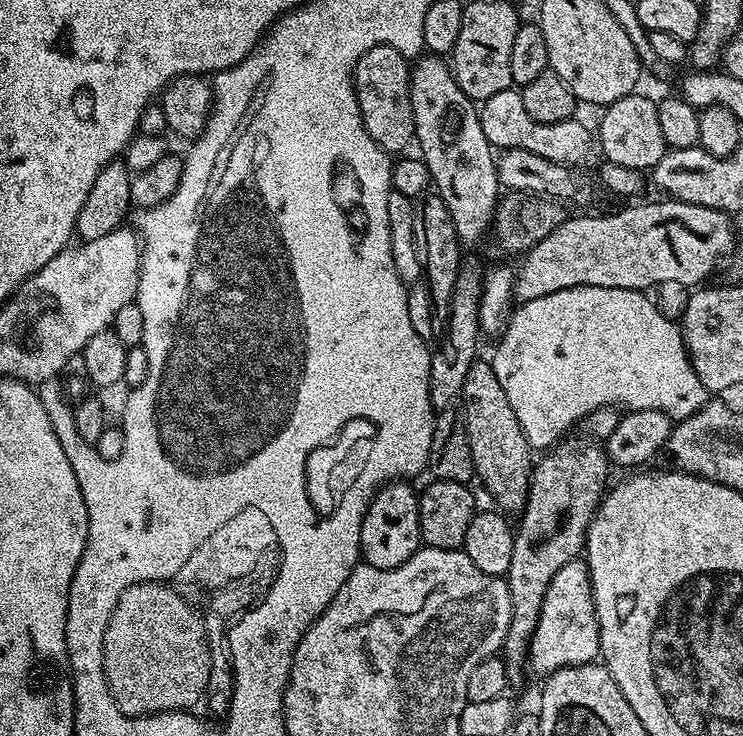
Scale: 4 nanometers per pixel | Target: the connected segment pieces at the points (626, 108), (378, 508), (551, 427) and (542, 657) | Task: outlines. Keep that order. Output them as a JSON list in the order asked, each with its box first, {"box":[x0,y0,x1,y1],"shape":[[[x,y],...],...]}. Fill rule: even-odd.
[{"box":[598,91,669,173],"shape":[[[639,91],[618,98],[618,102],[607,105],[600,116],[598,128],[598,148],[604,151],[603,159],[610,163],[633,168],[643,173],[658,162],[662,162],[664,153],[669,151],[666,138],[662,138],[662,129],[658,123],[657,101],[648,96],[640,96]]]},{"box":[360,482,418,568],"shape":[[[388,482],[377,491],[362,522],[360,554],[363,563],[375,568],[404,564],[418,547],[418,492],[408,482]]]},{"box":[490,286,710,450],"shape":[[[574,286],[570,290],[558,290],[558,294],[546,294],[546,298],[534,298],[533,300],[523,301],[511,313],[508,326],[504,329],[502,335],[499,337],[498,343],[500,345],[496,348],[496,353],[493,356],[490,356],[490,362],[494,366],[494,374],[498,374],[498,383],[502,386],[502,390],[506,390],[506,399],[510,401],[510,406],[514,406],[514,414],[518,414],[518,422],[522,426],[522,430],[526,434],[528,439],[528,444],[533,450],[548,450],[553,447],[561,439],[560,435],[567,430],[571,424],[579,425],[590,413],[596,412],[599,408],[611,408],[615,406],[620,410],[631,410],[637,412],[638,410],[662,410],[668,416],[671,416],[673,421],[679,422],[682,420],[687,420],[688,417],[694,415],[694,413],[699,412],[705,404],[709,403],[710,393],[706,386],[702,386],[702,382],[698,378],[698,374],[694,370],[694,366],[690,362],[688,357],[688,348],[684,345],[684,333],[682,331],[681,325],[676,324],[668,316],[663,316],[662,313],[656,309],[656,304],[652,300],[647,300],[647,295],[644,292],[635,292],[634,290],[622,290],[621,288],[603,288],[602,286]]]},{"box":[526,558,600,678],"shape":[[[577,558],[566,562],[566,566],[562,566],[562,570],[554,574],[554,582],[550,582],[550,590],[546,590],[542,614],[528,647],[526,664],[540,678],[547,678],[558,668],[590,664],[599,656],[600,631],[592,593],[592,578],[587,559]]]}]

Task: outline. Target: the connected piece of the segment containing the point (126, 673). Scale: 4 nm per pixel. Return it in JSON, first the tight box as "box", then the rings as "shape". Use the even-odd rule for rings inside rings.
{"box":[104,582,208,712],"shape":[[[149,582],[149,583],[147,583],[147,584],[135,584],[135,585],[134,585],[134,586],[130,586],[130,587],[129,587],[129,588],[128,588],[128,589],[126,589],[126,591],[125,591],[125,592],[121,592],[121,593],[120,593],[120,597],[119,597],[119,598],[118,598],[118,606],[114,606],[114,610],[113,610],[113,611],[112,611],[112,613],[111,613],[111,614],[110,614],[110,622],[109,622],[109,623],[108,623],[108,625],[107,625],[107,626],[106,626],[106,634],[105,634],[105,635],[104,635],[104,666],[105,666],[105,669],[108,669],[108,670],[113,670],[113,669],[112,669],[112,668],[116,668],[116,667],[118,667],[118,666],[119,666],[119,664],[120,664],[120,648],[121,648],[121,650],[122,650],[122,651],[124,651],[124,652],[128,652],[128,651],[130,651],[130,650],[131,650],[131,648],[132,648],[132,656],[133,656],[133,658],[134,658],[134,659],[136,659],[136,660],[124,660],[124,661],[122,661],[122,662],[121,662],[121,664],[120,664],[120,678],[118,678],[118,685],[119,685],[119,690],[120,690],[120,698],[121,698],[121,700],[122,700],[122,705],[123,705],[123,708],[124,708],[124,711],[128,711],[128,712],[142,712],[142,711],[151,711],[151,710],[152,710],[152,708],[173,708],[173,709],[174,709],[174,710],[175,710],[175,709],[176,709],[176,708],[182,708],[182,706],[183,706],[183,705],[184,705],[184,704],[192,704],[192,700],[196,700],[196,696],[200,696],[200,688],[204,688],[204,676],[208,676],[208,648],[204,648],[204,632],[200,632],[200,624],[196,624],[196,616],[192,616],[192,612],[188,612],[188,608],[184,608],[184,604],[180,604],[180,595],[181,595],[181,593],[180,593],[180,592],[179,592],[179,591],[177,591],[177,589],[176,589],[176,590],[174,590],[174,589],[172,589],[172,588],[167,588],[167,587],[168,587],[168,586],[169,586],[169,585],[168,585],[168,584],[167,584],[167,583],[164,583],[164,582]]]}

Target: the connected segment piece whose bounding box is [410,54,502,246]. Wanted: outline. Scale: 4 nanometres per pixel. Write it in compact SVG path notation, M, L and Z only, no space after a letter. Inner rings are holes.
M428 54L425 55L425 60L415 61L414 67L411 69L412 81L410 82L410 106L414 110L414 126L416 127L416 139L414 141L415 147L420 147L418 151L419 159L424 161L424 164L430 170L432 175L432 184L434 185L435 195L442 198L442 202L446 202L446 210L450 210L450 218L454 218L454 230L458 230L458 238L461 245L468 246L468 244L476 244L484 235L489 235L490 225L493 223L496 212L496 199L502 195L502 189L500 186L500 179L496 173L496 156L494 155L494 149L492 144L486 138L486 134L482 130L482 122L480 121L480 114L477 105L472 99L467 96L462 89L458 86L458 82L452 77L452 69L447 63L444 64L439 55Z

